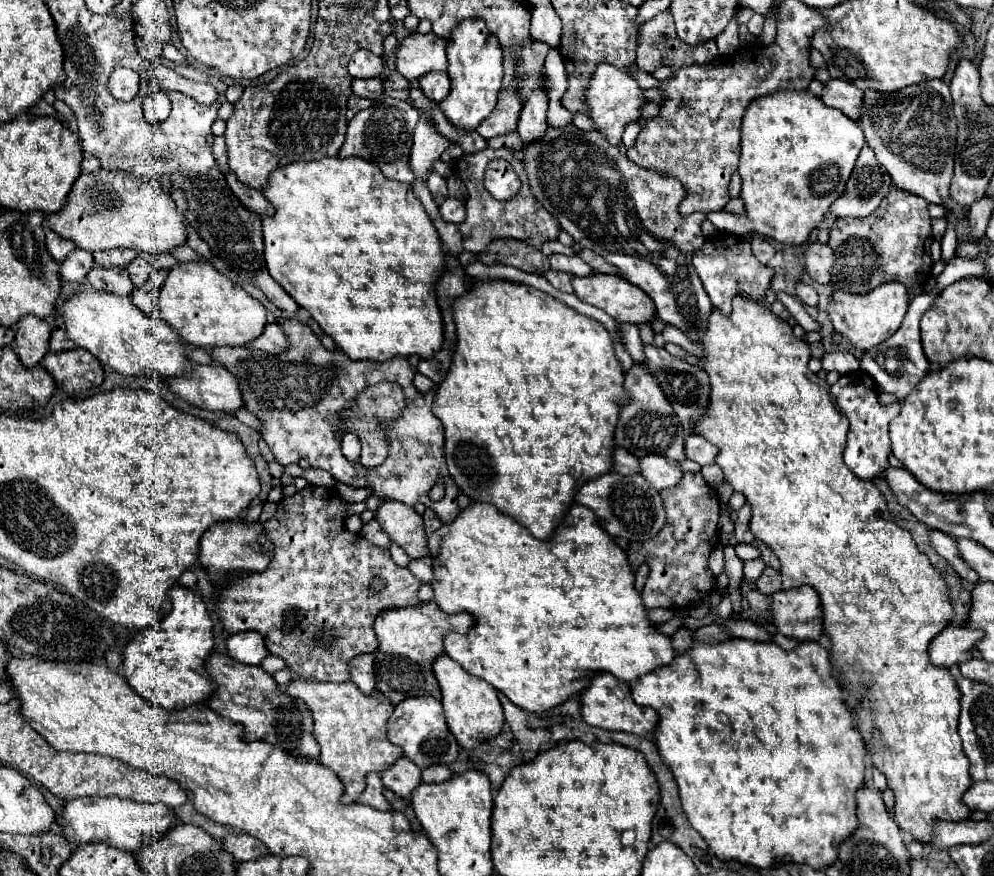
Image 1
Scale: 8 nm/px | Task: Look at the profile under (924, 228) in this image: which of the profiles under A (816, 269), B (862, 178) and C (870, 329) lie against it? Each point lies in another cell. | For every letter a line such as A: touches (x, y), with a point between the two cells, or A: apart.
A: touches (833, 262)
B: touches (871, 212)
C: touches (873, 288)

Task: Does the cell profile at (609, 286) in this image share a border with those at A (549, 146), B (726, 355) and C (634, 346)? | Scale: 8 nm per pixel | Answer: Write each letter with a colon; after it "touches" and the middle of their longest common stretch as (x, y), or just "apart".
A: touches (643, 291)
B: apart
C: touches (628, 323)

